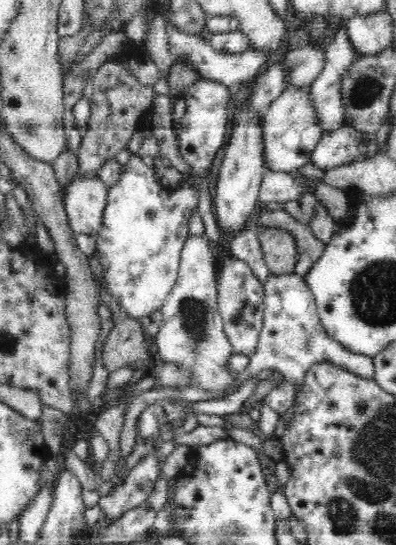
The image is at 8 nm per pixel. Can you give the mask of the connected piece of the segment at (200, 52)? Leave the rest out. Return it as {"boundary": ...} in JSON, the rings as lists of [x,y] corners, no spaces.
{"boundary":[[[167,22],[166,32],[168,36],[168,47],[172,66],[174,63],[187,63],[199,73],[202,80],[210,80],[234,89],[240,84],[254,81],[258,76],[258,71],[266,65],[267,51],[259,51],[248,47],[244,53],[222,53],[216,51],[208,42],[196,34],[182,32],[180,29],[173,27]]]}

